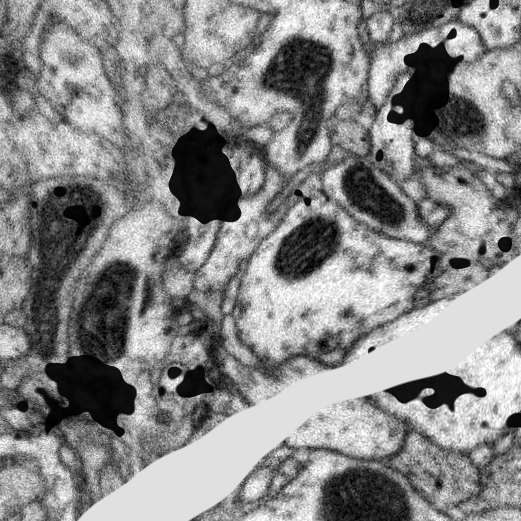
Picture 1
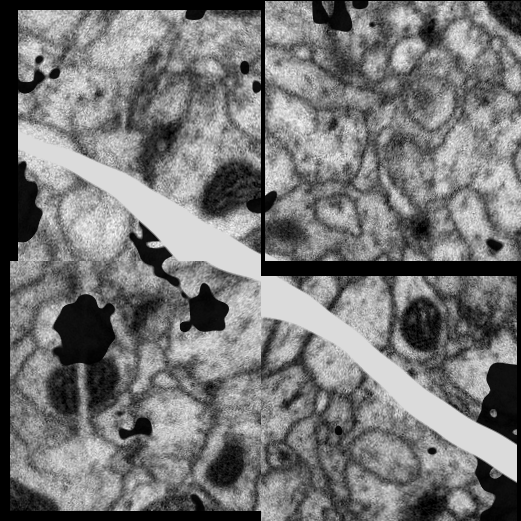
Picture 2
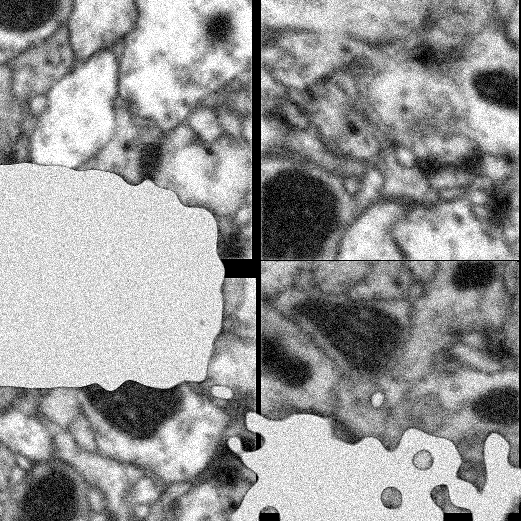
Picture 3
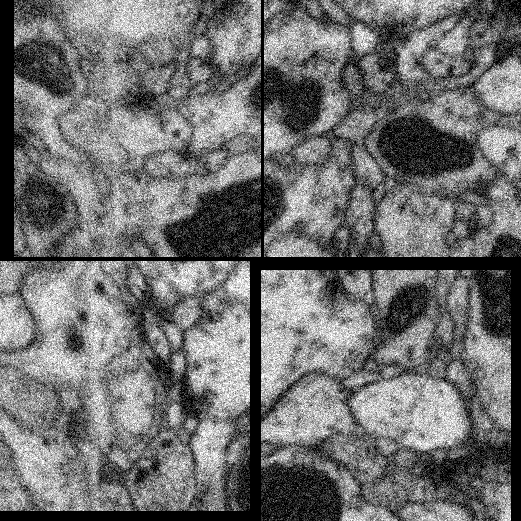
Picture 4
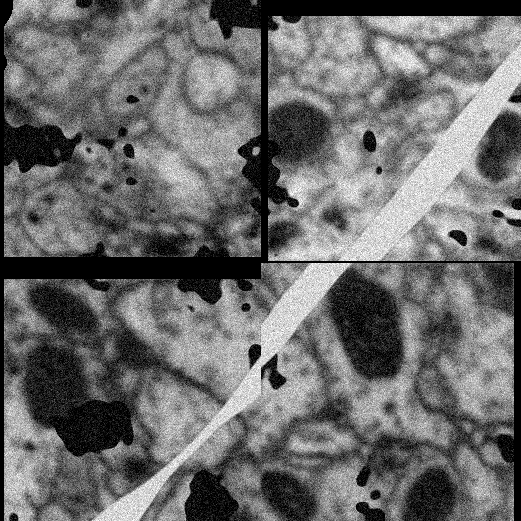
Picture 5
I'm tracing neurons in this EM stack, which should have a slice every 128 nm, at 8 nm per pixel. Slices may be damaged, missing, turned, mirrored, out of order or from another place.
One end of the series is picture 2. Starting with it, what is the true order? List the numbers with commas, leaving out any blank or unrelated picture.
2, 5, 4, 3, 1

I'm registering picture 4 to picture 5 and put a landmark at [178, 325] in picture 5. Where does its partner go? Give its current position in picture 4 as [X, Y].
[233, 386]

